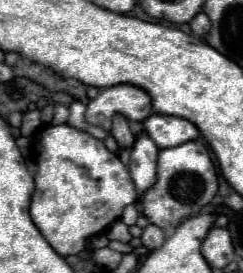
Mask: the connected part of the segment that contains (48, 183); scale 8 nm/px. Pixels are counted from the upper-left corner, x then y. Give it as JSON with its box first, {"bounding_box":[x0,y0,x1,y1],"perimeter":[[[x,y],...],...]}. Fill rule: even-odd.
{"bounding_box":[31,124,137,256],"perimeter":[[[69,124],[47,126],[37,138],[37,174],[31,198],[31,220],[61,256],[81,254],[91,236],[105,232],[121,218],[125,206],[135,204],[137,192],[117,154],[109,152],[103,140]]]}

